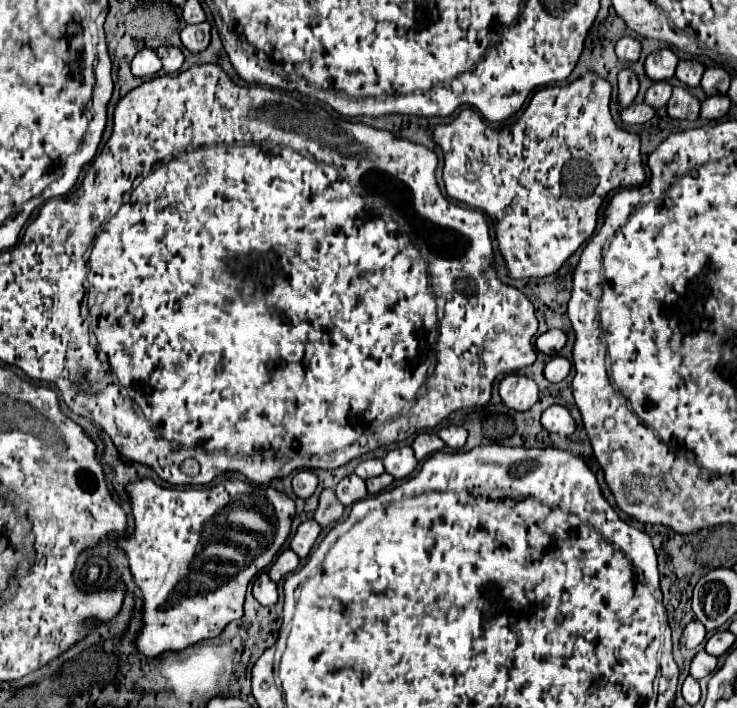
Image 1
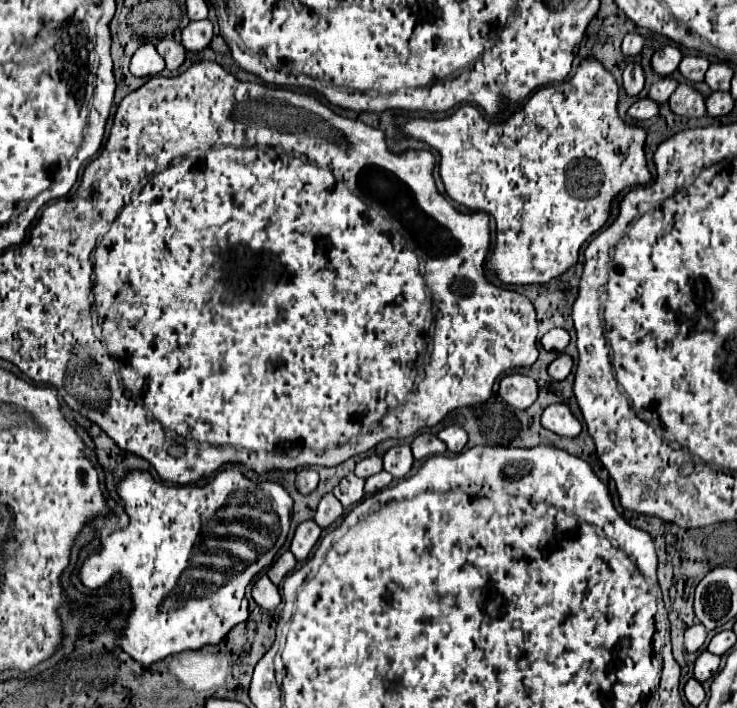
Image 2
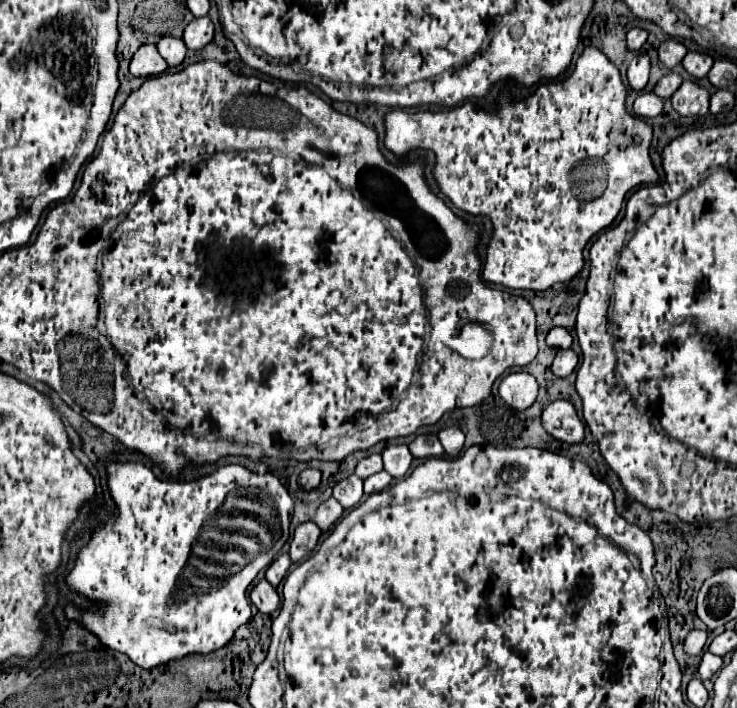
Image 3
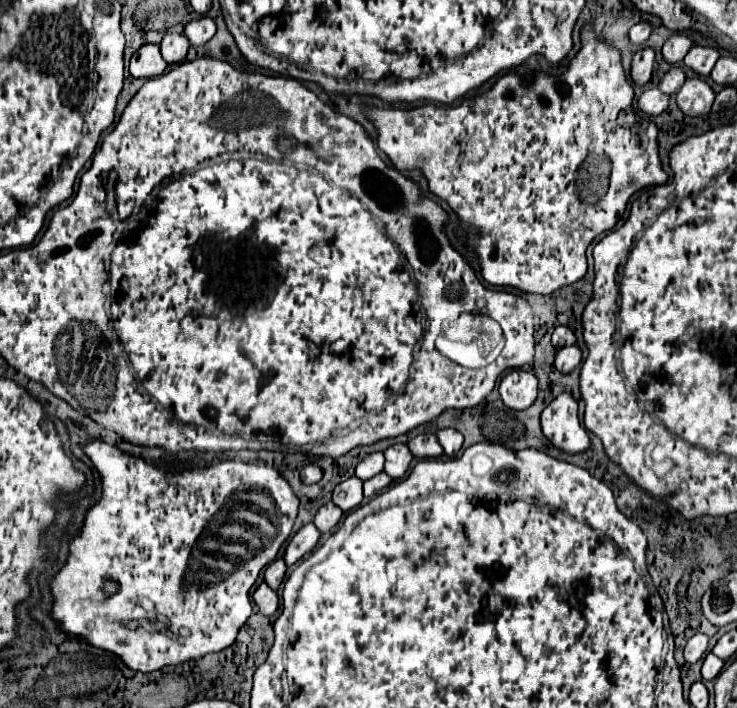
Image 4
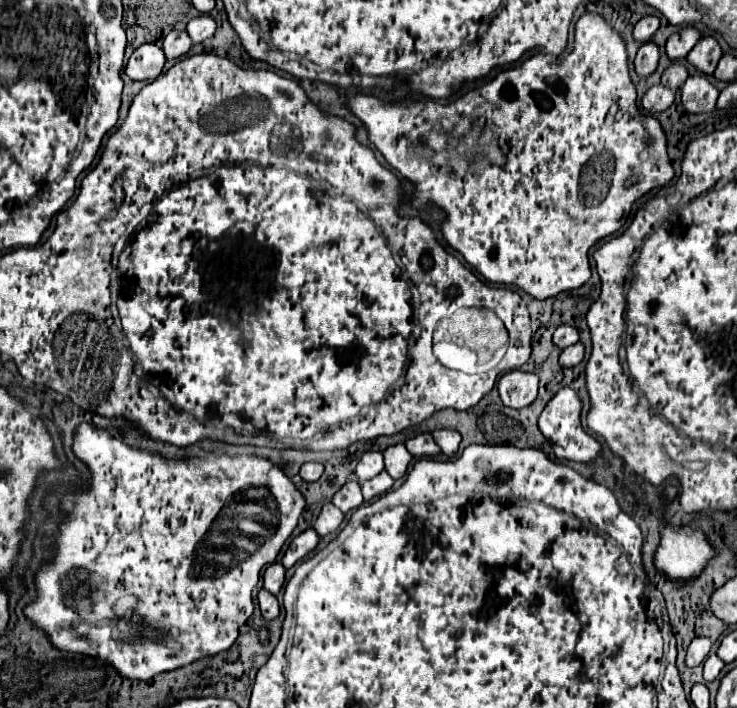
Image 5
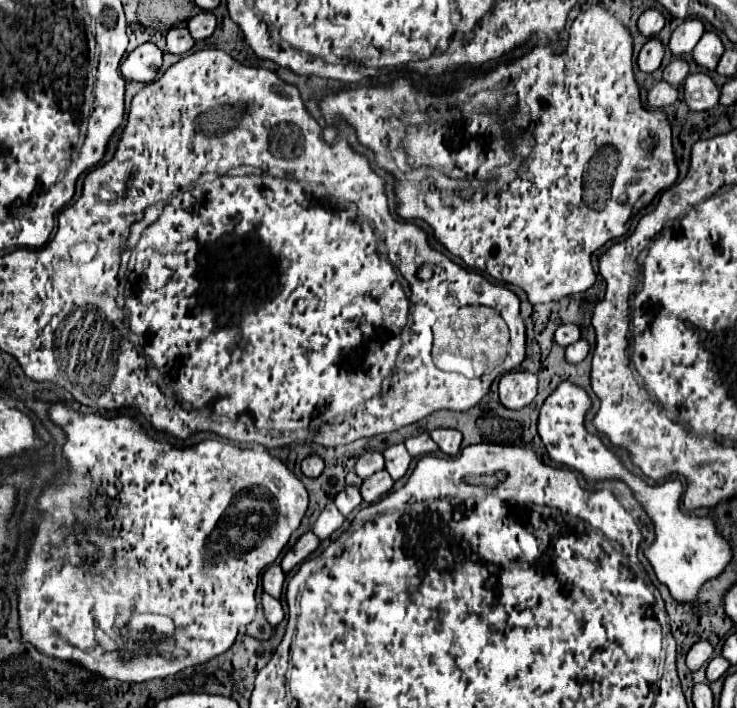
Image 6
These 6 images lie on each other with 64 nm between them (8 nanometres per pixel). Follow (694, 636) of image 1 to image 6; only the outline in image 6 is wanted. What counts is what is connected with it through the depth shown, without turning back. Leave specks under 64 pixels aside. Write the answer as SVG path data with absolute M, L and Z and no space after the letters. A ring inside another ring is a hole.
M698 640L696 644L692 644L692 648L686 654L686 666L694 672L698 670L702 664L706 664L712 658L712 644L708 640Z

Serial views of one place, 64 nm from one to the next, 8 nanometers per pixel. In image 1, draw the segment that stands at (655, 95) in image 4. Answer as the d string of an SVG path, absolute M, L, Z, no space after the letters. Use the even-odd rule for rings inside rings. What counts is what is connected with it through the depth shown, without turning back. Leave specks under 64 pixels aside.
M630 104L622 114L620 120L624 124L644 124L654 116L654 108L646 106L646 104Z

